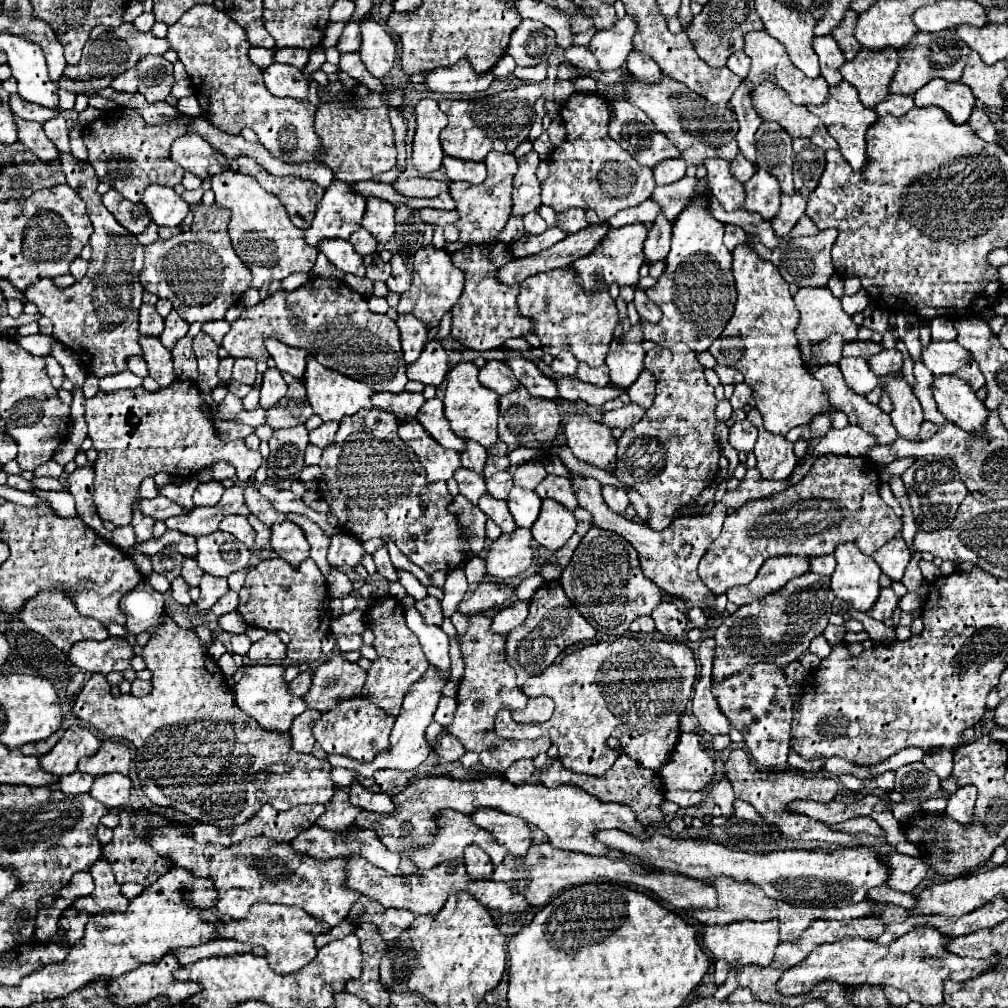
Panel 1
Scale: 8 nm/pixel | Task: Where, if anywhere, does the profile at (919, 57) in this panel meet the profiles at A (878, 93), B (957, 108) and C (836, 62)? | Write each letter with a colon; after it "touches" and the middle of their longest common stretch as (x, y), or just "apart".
A: touches (895, 73)
B: touches (934, 78)
C: apart

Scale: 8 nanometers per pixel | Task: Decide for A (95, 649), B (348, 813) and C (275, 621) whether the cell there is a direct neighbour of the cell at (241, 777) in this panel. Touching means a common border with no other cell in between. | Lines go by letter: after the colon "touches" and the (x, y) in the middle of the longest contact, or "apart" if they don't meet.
A: touches (100, 672)
B: touches (332, 796)
C: apart

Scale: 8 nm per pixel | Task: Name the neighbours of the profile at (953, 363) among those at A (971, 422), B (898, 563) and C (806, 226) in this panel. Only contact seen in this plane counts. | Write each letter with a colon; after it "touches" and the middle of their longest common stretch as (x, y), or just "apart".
A: touches (943, 374)
B: apart
C: apart

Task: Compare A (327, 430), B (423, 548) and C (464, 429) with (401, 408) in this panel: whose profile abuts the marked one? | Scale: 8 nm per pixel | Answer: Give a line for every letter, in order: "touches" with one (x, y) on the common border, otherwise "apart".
A: apart
B: touches (388, 411)
C: apart

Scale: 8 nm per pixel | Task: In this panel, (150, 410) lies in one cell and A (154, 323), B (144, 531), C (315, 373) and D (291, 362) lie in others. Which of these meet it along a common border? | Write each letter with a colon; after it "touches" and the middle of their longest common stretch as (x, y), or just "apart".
A: apart
B: touches (132, 512)
C: apart
D: apart

